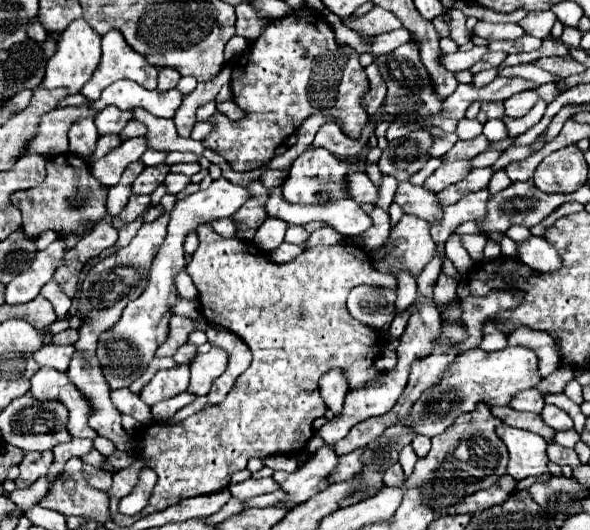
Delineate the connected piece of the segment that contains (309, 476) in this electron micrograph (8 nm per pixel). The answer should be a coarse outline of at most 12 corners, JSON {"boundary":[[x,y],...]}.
{"boundary":[[324,445],[294,473],[272,475],[290,509],[326,489],[338,455]]}

